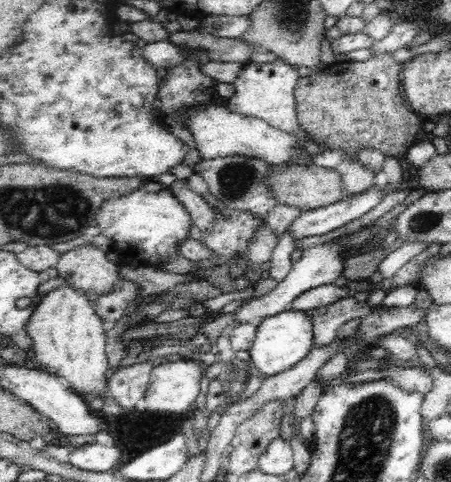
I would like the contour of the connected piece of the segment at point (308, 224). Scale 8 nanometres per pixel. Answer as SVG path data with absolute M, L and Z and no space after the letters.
M374 184L362 194L340 199L338 202L322 208L302 211L289 226L293 239L304 240L310 236L320 236L352 222L355 218L370 212L386 195L400 187L389 184Z

